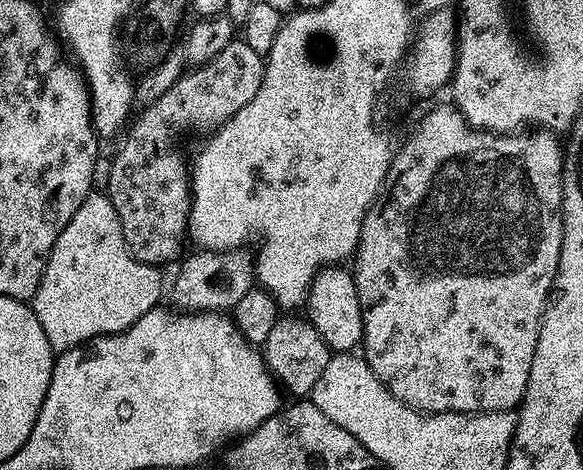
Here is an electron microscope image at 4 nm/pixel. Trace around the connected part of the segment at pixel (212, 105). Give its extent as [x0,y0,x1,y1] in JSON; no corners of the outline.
[105,42,264,266]

